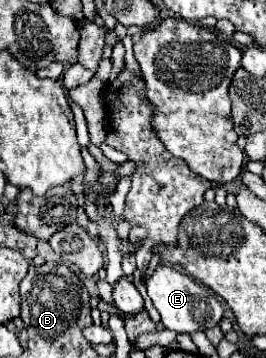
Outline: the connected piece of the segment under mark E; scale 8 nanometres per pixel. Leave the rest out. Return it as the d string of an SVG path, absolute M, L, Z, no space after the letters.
M158 264L154 274L146 278L146 290L148 290L148 296L154 302L156 310L160 312L164 326L174 332L208 330L208 328L214 328L216 324L220 324L220 320L224 316L224 310L222 310L216 294L210 288L206 288L204 284L198 284L194 278L186 276L184 272L172 268L172 266Z

